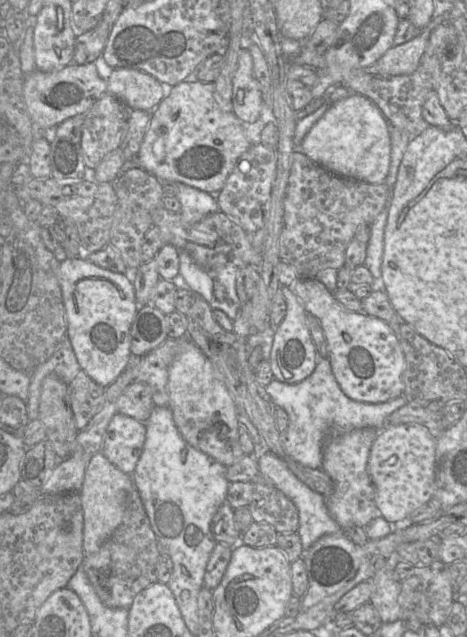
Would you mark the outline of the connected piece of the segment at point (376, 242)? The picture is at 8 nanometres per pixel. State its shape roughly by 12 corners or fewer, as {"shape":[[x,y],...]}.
{"shape":[[389,205],[370,225],[364,266],[385,290],[382,279],[384,230]]}

